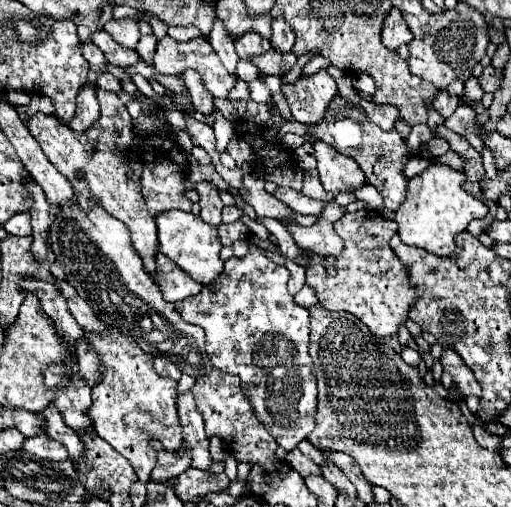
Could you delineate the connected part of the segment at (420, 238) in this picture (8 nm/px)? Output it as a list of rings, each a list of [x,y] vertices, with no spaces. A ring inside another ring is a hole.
[[[431,164],[419,176],[409,180],[407,198],[395,212],[395,222],[399,224],[397,234],[403,244],[419,246],[441,258],[449,258],[455,252],[455,236],[467,230],[473,220],[485,218],[485,214],[489,212],[489,208],[481,200],[477,200],[463,188],[465,180],[467,178],[463,172],[443,164]]]

